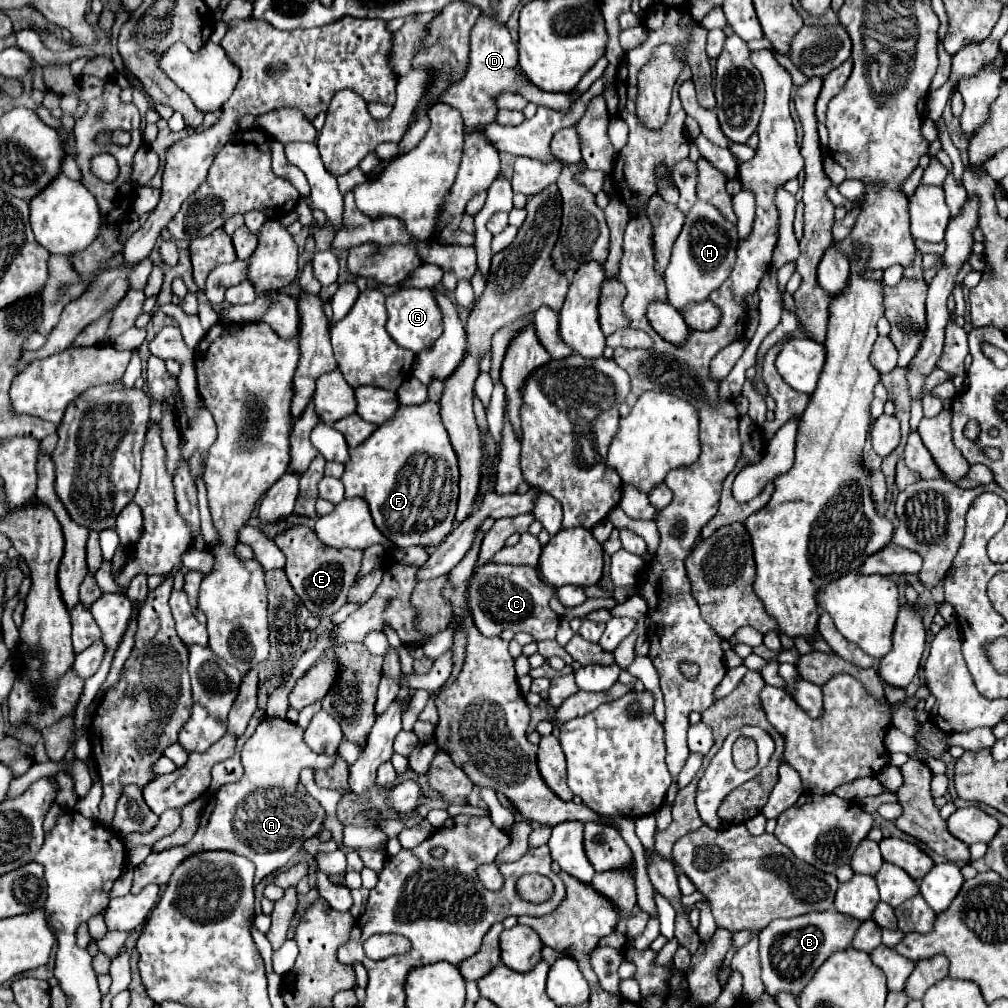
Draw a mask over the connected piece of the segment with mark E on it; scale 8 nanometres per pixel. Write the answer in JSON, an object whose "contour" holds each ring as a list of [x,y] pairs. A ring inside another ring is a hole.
{"contour":[[[295,526],[291,530],[281,532],[275,538],[275,544],[287,556],[287,564],[285,564],[287,578],[295,588],[295,594],[303,600],[309,612],[313,612],[319,618],[331,616],[347,602],[347,592],[355,582],[355,576],[361,566],[361,556],[363,556],[361,550],[347,550],[347,548],[337,550],[323,546],[317,534],[307,526]]]}

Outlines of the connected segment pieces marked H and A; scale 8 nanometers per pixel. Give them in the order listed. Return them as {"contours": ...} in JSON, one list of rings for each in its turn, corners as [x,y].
{"contours":[[[[695,202],[691,212],[685,216],[683,230],[673,246],[671,264],[665,270],[667,300],[681,310],[689,302],[707,300],[725,278],[731,274],[737,260],[737,226],[731,224],[713,204]]],[[[265,718],[241,750],[245,768],[243,778],[239,782],[221,786],[211,796],[199,830],[187,844],[157,854],[153,852],[135,868],[131,894],[139,894],[147,884],[165,886],[175,866],[201,850],[231,850],[247,856],[257,868],[255,884],[259,884],[267,874],[283,868],[301,850],[303,842],[321,830],[325,810],[315,798],[297,792],[299,770],[303,766],[313,770],[329,768],[335,758],[337,754],[323,756],[311,752],[303,742],[303,728],[299,724],[283,718]]]]}

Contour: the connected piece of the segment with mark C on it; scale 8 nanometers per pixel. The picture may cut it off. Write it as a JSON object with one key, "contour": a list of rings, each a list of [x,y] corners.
{"contour":[[[483,564],[477,566],[471,584],[469,584],[469,606],[471,606],[471,616],[479,632],[487,638],[499,636],[503,630],[511,628],[513,632],[529,632],[537,642],[545,638],[555,638],[555,632],[559,628],[559,616],[549,608],[549,600],[555,596],[555,588],[547,586],[539,576],[533,566],[507,566],[507,564]]]}

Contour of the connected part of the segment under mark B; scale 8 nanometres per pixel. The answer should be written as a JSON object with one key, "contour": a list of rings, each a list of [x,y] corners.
{"contour":[[[837,910],[811,912],[787,920],[773,920],[759,932],[759,958],[763,970],[763,984],[767,994],[775,994],[777,990],[787,990],[791,994],[799,994],[817,968],[837,950],[849,948],[859,920],[845,916]]]}

